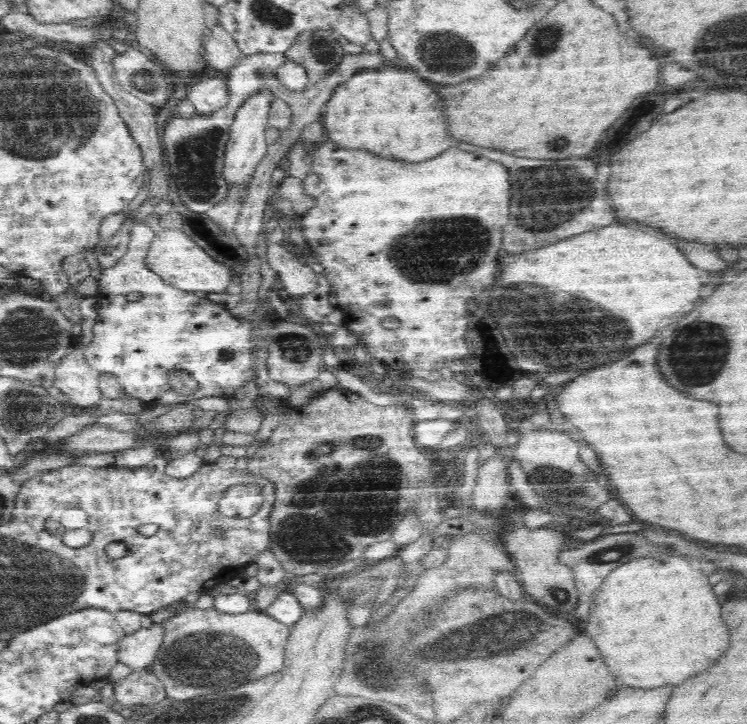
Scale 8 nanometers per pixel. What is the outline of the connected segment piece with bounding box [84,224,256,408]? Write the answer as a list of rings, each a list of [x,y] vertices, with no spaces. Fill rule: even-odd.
[[[137,225],[130,232],[129,245],[125,256],[114,266],[102,269],[97,274],[99,291],[95,296],[100,303],[98,316],[93,326],[93,339],[85,347],[84,357],[90,367],[99,373],[114,374],[124,388],[125,396],[138,398],[145,408],[156,404],[170,406],[185,403],[189,399],[204,396],[232,397],[234,392],[242,390],[246,382],[252,378],[252,348],[256,342],[252,321],[234,318],[224,306],[210,302],[204,293],[185,292],[167,284],[161,276],[146,267],[144,258],[148,254],[150,244],[157,235],[150,227]],[[132,292],[142,296],[140,300],[128,300]],[[172,369],[188,371],[198,381],[198,390],[190,394],[178,394],[169,385],[169,372]]]

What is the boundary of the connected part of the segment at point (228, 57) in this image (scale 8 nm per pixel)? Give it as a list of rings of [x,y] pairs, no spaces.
[[[218,24],[211,28],[210,38],[203,44],[206,64],[216,70],[228,72],[243,56],[236,41],[222,25]]]

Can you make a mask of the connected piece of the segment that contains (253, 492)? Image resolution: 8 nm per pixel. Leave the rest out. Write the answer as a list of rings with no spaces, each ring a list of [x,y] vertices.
[[[256,484],[228,488],[219,502],[219,511],[227,517],[251,517],[263,503],[261,488]]]

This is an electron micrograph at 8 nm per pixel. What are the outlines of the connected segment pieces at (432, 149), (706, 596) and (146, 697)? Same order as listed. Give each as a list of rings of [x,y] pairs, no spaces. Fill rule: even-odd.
[[[394,66],[362,70],[334,89],[324,109],[328,139],[345,150],[364,148],[382,158],[422,162],[458,144],[450,137],[438,94],[414,70]]]
[[[674,556],[640,558],[622,564],[604,578],[600,590],[597,590],[594,596],[594,604],[590,606],[590,616],[584,632],[594,640],[608,670],[622,684],[642,690],[652,690],[660,686],[678,686],[690,676],[698,674],[700,670],[706,670],[706,666],[712,666],[714,660],[726,654],[728,629],[722,620],[721,608],[722,599],[716,597],[710,588],[706,574],[692,568],[688,560]]]
[[[140,669],[132,671],[126,678],[116,682],[113,689],[115,706],[132,704],[154,704],[166,696],[166,689],[154,673]]]

